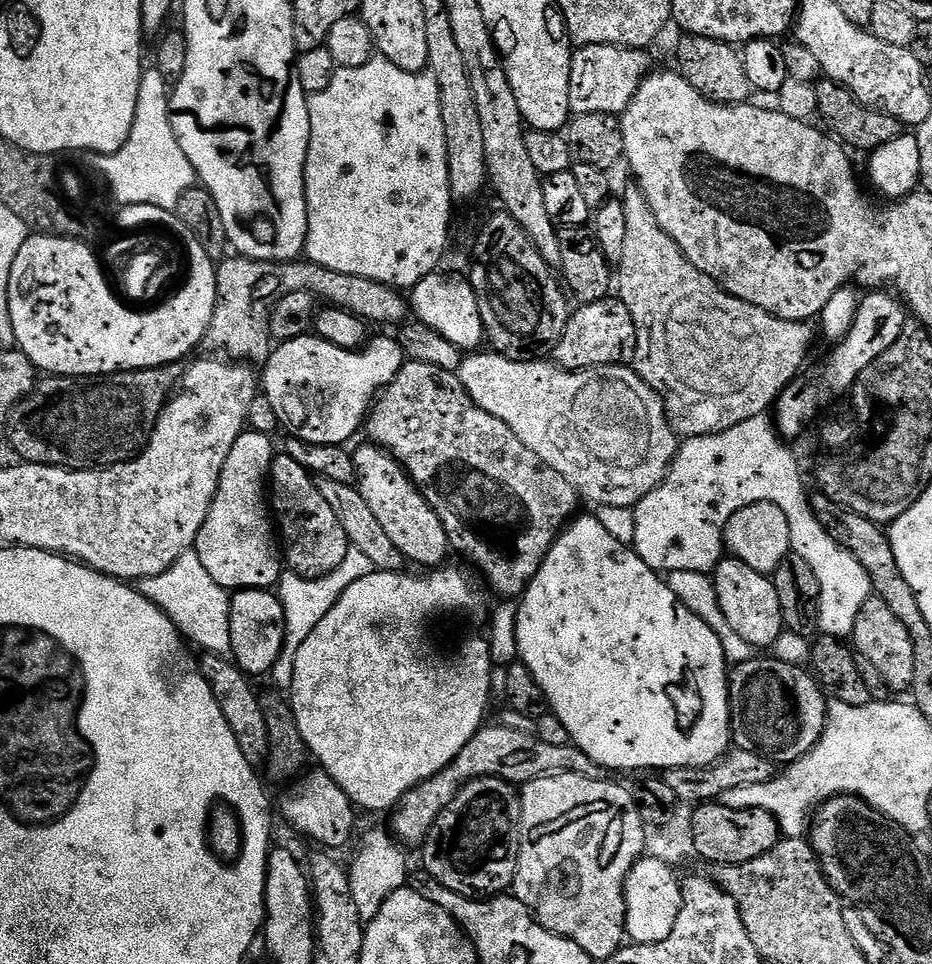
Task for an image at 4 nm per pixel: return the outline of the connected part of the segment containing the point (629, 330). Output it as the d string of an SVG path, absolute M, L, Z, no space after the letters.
M618 298L581 304L569 315L566 330L552 351L551 359L570 372L611 364L631 365L636 358L636 331L630 310Z

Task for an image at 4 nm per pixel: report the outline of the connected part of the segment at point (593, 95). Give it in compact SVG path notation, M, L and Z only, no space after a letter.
M585 44L572 53L570 106L577 116L610 114L619 117L632 105L641 80L649 75L649 53L642 48L619 48L613 44Z

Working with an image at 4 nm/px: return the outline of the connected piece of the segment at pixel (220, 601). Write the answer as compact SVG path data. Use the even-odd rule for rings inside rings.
M196 551L182 554L170 570L139 581L138 591L176 623L181 636L189 643L200 646L200 650L209 655L225 657L231 653L229 589L220 588L218 582L206 574L206 566L202 566L202 558L198 558Z

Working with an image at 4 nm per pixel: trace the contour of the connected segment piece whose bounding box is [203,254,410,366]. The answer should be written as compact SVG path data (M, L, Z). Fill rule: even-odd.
M232 254L219 261L216 270L214 318L210 318L210 326L208 327L208 333L204 336L203 347L205 349L213 348L216 351L213 353L223 354L236 362L251 362L253 365L261 366L260 364L267 362L268 352L266 349L260 348L260 332L262 336L262 333L267 329L270 314L277 302L286 294L294 294L295 292L305 292L320 302L326 300L324 302L327 305L346 310L350 314L357 316L359 320L363 320L372 326L375 326L375 324L396 324L395 326L400 326L410 316L409 301L405 297L403 300L400 297L403 295L393 288L391 284L379 284L373 280L358 278L354 274L338 274L334 270L326 270L322 266L313 264L307 258L288 260L283 264L282 262L252 260L248 256Z

